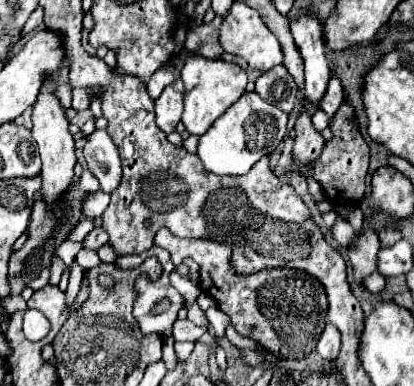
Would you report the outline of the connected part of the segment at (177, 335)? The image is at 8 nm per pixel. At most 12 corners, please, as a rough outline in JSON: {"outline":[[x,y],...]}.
{"outline":[[188,318],[176,320],[174,340],[196,342],[204,330]]}

